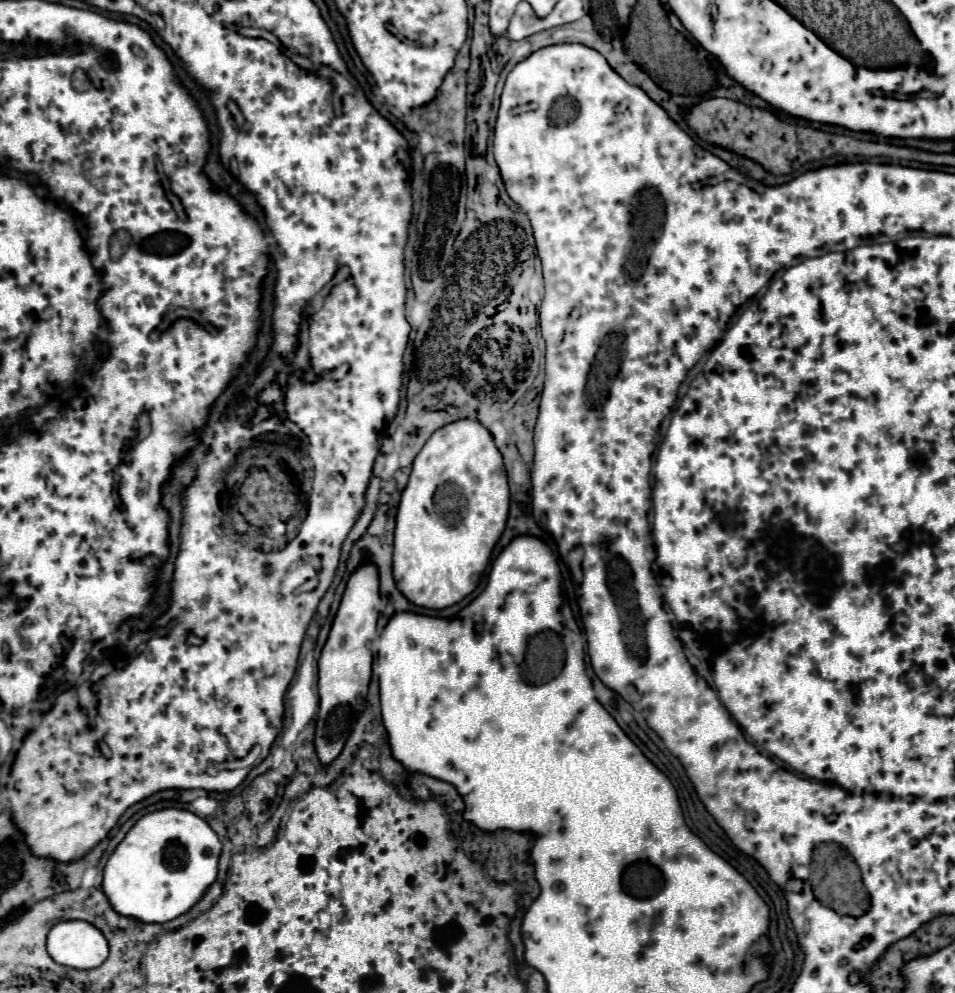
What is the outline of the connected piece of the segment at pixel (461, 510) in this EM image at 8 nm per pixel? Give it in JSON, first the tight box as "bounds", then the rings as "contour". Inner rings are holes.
{"bounds":[394,420,510,610],"contour":[[[458,420],[432,434],[414,460],[410,482],[402,492],[394,534],[394,580],[396,588],[416,606],[442,610],[464,600],[486,570],[492,550],[508,520],[510,490],[502,454],[492,434],[476,420]]]}

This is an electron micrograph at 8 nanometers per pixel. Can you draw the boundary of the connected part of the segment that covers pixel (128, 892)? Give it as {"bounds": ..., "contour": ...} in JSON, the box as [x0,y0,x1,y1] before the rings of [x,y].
{"bounds":[102,808,222,922],"contour":[[[164,808],[142,816],[104,866],[102,892],[110,906],[138,922],[168,922],[188,912],[218,876],[222,844],[200,816]]]}

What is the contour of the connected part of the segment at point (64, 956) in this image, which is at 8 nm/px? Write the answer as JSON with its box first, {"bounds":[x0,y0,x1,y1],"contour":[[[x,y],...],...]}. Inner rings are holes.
{"bounds":[48,920,108,970],"contour":[[[68,920],[52,926],[48,954],[62,966],[92,970],[108,958],[108,942],[96,926],[82,920]]]}

